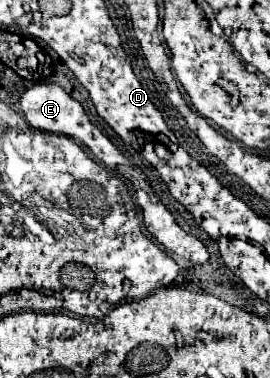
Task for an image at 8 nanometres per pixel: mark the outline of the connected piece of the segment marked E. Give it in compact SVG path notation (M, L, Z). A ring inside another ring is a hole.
M38 81L30 87L24 89L24 93L20 95L20 107L22 107L22 113L28 121L30 127L34 129L40 129L40 131L50 131L50 133L60 133L60 135L66 135L70 139L76 139L80 141L82 145L86 145L92 155L102 161L108 169L112 171L118 171L118 165L124 165L128 159L112 145L112 141L100 131L96 129L88 115L84 113L82 105L78 101L74 101L60 85L52 85L52 83L46 83L46 81ZM122 161L122 163L120 163Z

